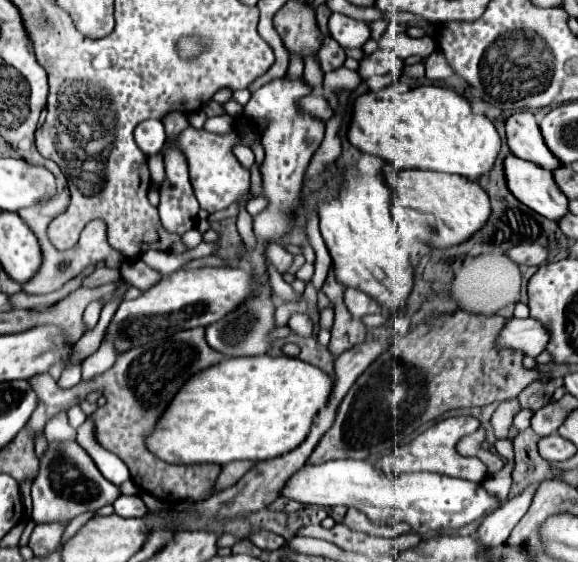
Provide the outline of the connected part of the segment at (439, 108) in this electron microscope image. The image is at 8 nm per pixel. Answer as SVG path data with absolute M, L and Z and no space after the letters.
M421 85L407 93L387 87L357 97L347 137L357 149L381 157L395 169L455 173L471 181L489 173L501 151L495 125L485 115L473 113L465 97L435 85Z

